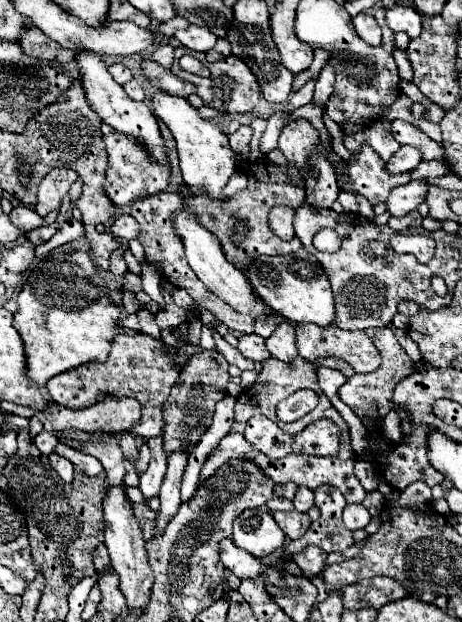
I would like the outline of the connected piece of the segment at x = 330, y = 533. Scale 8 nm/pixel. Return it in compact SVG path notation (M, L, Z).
M322 485L316 489L316 507L320 509L320 519L310 525L310 529L290 541L288 545L288 557L280 559L274 567L284 571L282 563L290 561L294 553L302 551L306 545L320 545L324 551L344 551L348 545L352 545L352 531L348 531L342 523L342 509L346 507L346 501L342 493L334 487Z

